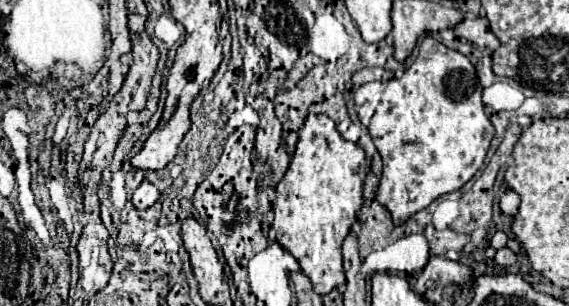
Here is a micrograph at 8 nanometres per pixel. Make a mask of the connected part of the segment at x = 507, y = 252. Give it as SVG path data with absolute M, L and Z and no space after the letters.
M500 248L494 256L494 260L500 264L500 266L512 266L516 262L516 254L510 250L510 248Z

